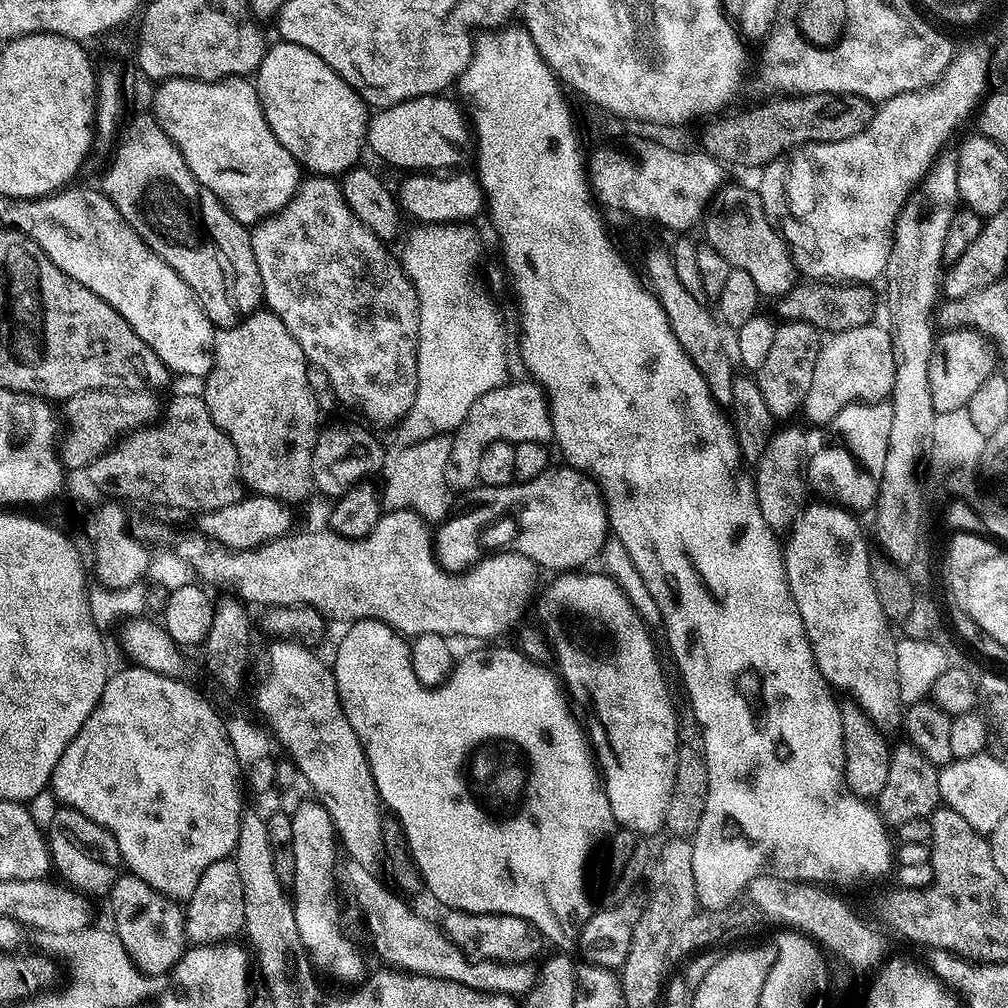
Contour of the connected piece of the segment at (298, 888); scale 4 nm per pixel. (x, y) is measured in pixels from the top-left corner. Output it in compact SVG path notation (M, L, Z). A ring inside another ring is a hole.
M301 802L295 812L291 813L292 817L292 839L290 841L290 849L292 848L292 888L290 884L290 896L292 901L292 906L294 908L294 918L298 922L298 934L302 934L302 942L308 947L308 956L312 959L313 965L321 973L324 972L328 976L333 976L336 980L341 980L344 984L356 984L360 979L364 976L364 960L360 957L360 952L355 948L354 945L351 944L350 941L344 937L344 932L340 929L340 900L336 897L336 876L335 872L338 872L338 864L336 868L336 852L338 853L338 837L336 835L336 827L334 826L334 822L330 818L330 814L324 809L323 806L319 804L319 802L311 802L312 804L308 804L309 802Z

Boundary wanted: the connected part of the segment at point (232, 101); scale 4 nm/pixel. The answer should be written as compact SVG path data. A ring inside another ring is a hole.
M171 76L168 80L161 80L155 85L156 93L152 96L151 115L156 117L156 121L162 126L162 130L174 142L174 146L178 146L178 150L182 154L182 158L186 158L186 166L190 166L190 170L194 174L194 178L198 178L198 182L202 186L206 186L206 190L210 190L224 203L224 209L236 219L239 224L245 226L255 226L264 220L267 216L272 216L275 212L281 212L286 206L286 202L290 202L290 198L295 194L296 189L300 187L302 179L302 169L297 164L296 159L290 154L290 150L286 150L286 146L282 146L282 142L278 142L278 138L274 138L274 134L270 130L270 126L264 117L264 111L260 105L260 99L256 93L255 83L251 79L243 76L228 76L224 80L191 80L186 76Z

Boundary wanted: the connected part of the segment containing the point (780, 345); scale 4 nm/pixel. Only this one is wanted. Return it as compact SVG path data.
M789 320L776 324L774 343L763 359L760 368L755 369L754 379L762 390L770 414L780 422L788 422L792 415L799 413L804 405L804 396L810 390L815 359L818 358L822 336L814 325Z

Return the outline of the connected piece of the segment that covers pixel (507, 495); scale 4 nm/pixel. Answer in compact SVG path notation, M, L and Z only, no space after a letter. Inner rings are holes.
M549 466L538 478L502 486L473 486L459 500L460 505L455 505L451 515L434 532L436 561L449 574L463 574L485 556L497 552L521 552L536 563L537 569L549 568L552 574L580 570L601 555L604 541L610 536L604 493L588 473L576 468Z

